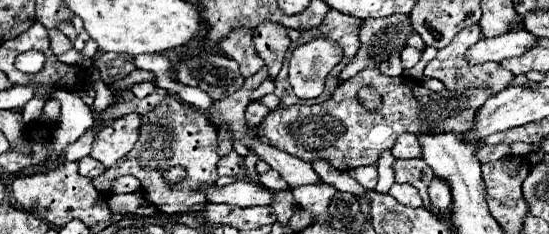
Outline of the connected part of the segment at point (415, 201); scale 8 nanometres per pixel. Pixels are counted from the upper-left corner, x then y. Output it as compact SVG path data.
M394 183L388 193L390 193L398 203L402 203L402 205L408 205L408 207L422 207L422 199L420 199L418 191L416 191L412 185Z

